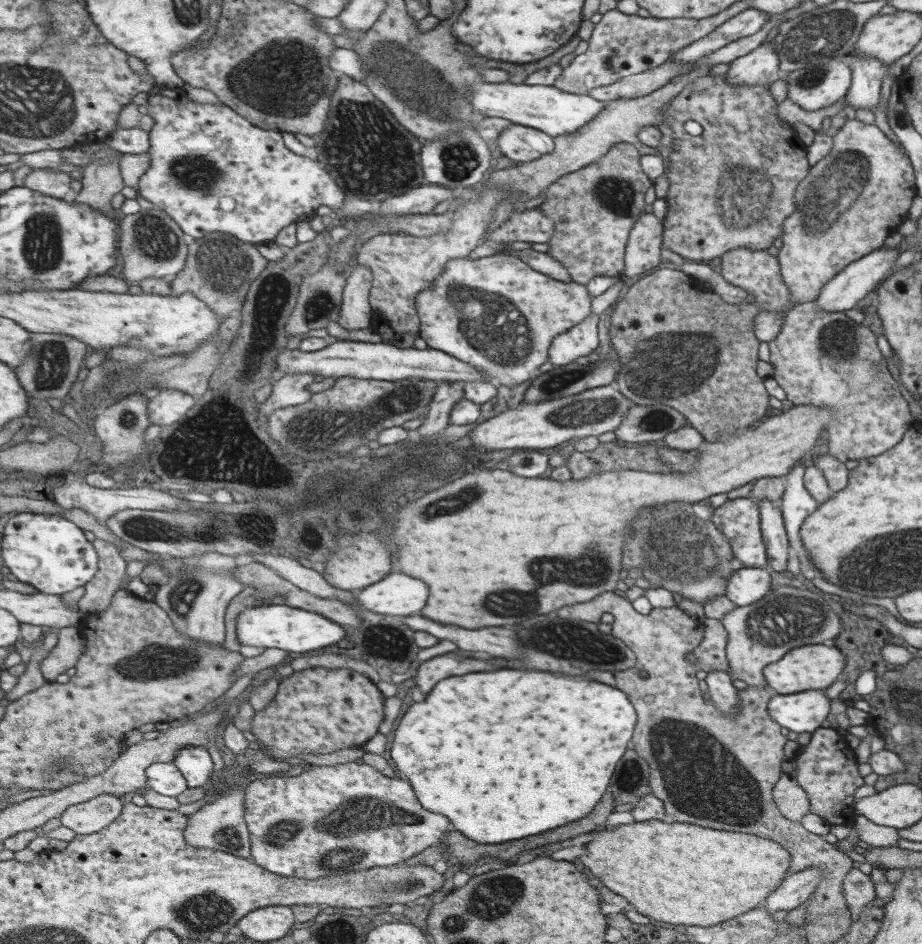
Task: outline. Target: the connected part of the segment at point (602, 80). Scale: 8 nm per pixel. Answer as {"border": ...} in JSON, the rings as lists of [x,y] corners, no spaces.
{"border":[[[749,1],[734,2],[725,10],[702,19],[662,19],[651,16],[643,18],[623,14],[617,9],[608,10],[602,14],[599,22],[594,24],[594,29],[586,41],[588,45],[585,52],[576,55],[569,65],[562,68],[561,74],[552,85],[563,92],[585,95],[596,86],[607,86],[624,76],[649,70],[667,61],[680,46],[684,47],[699,40],[748,7]]]}

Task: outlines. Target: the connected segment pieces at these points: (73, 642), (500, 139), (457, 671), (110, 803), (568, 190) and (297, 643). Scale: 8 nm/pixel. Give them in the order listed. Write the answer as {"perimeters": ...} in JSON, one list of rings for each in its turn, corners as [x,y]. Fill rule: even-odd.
{"perimeters":[[[[69,625],[59,629],[59,632],[59,642],[51,650],[50,656],[41,662],[41,671],[50,683],[57,683],[57,676],[65,674],[69,668],[75,668],[87,650],[88,642],[81,636],[79,626]]],[[[511,123],[496,139],[499,152],[518,164],[537,160],[554,149],[552,137],[519,124]]],[[[443,654],[443,656],[435,656],[419,666],[417,676],[415,676],[415,684],[419,686],[421,692],[427,694],[443,678],[461,676],[467,672],[483,672],[483,670],[495,670],[493,662],[465,658],[463,654]]],[[[102,795],[91,801],[70,806],[58,820],[76,835],[86,835],[107,828],[121,816],[124,804],[121,797]]],[[[629,143],[612,144],[608,151],[593,163],[558,177],[543,192],[545,198],[538,208],[553,220],[555,225],[555,234],[547,242],[548,253],[566,268],[571,281],[585,284],[595,276],[613,278],[622,275],[625,270],[625,251],[631,228],[639,216],[650,212],[647,205],[647,188],[655,184],[655,180],[649,178],[639,166],[641,156],[643,152],[639,152],[639,148]]],[[[286,604],[261,605],[245,609],[238,616],[238,640],[243,645],[263,647],[263,649],[288,650],[288,652],[311,652],[331,644],[337,644],[345,638],[343,625],[337,624],[330,617],[307,609],[293,608]]]]}

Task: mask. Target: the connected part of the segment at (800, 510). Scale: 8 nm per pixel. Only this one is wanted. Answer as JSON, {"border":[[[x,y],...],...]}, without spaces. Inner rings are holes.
{"border":[[[799,460],[782,477],[785,485],[783,494],[779,498],[779,503],[780,511],[783,513],[783,524],[785,525],[786,535],[789,537],[789,550],[792,554],[796,554],[800,562],[801,574],[807,580],[811,580],[815,577],[821,577],[822,574],[812,566],[812,562],[808,559],[799,536],[799,529],[803,519],[818,507],[818,502],[815,502],[809,496],[808,490],[802,483],[802,476],[807,461]]]}

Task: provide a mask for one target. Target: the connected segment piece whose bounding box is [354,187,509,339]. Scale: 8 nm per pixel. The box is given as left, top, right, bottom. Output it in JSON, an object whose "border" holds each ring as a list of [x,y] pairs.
{"border":[[[499,187],[478,190],[478,194],[474,188],[451,206],[446,217],[452,219],[452,227],[445,233],[429,237],[387,233],[376,235],[362,244],[354,262],[373,272],[371,306],[375,308],[379,320],[393,330],[397,339],[405,333],[418,336],[420,322],[415,311],[414,296],[438,277],[448,260],[465,257],[479,245],[487,225],[492,221],[495,208],[507,196],[509,191]]]}

